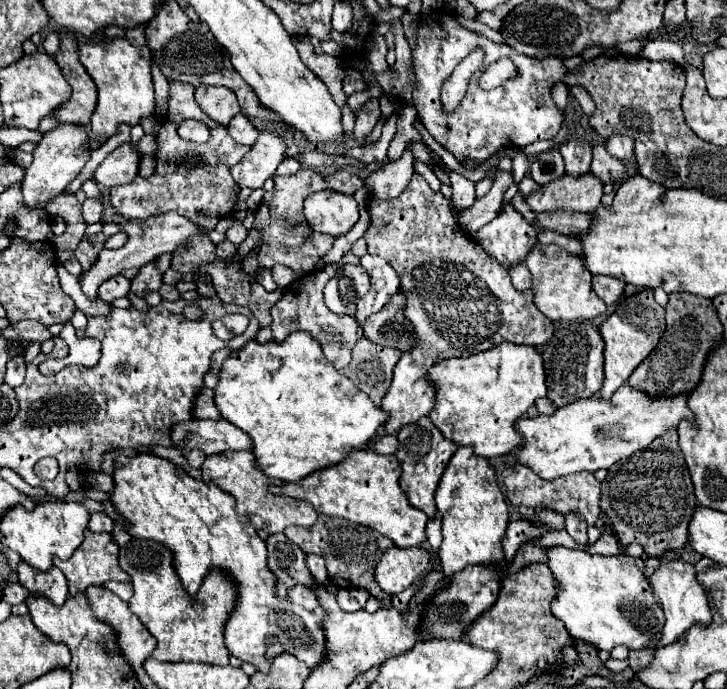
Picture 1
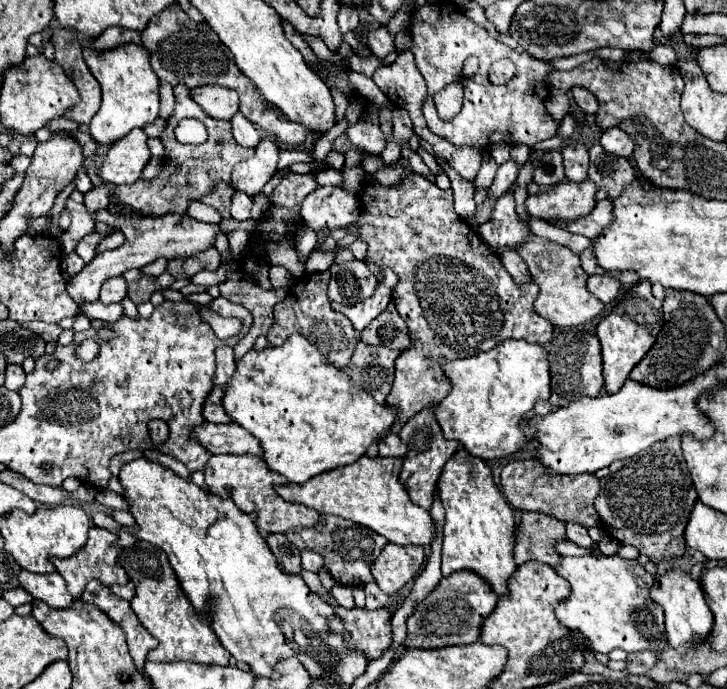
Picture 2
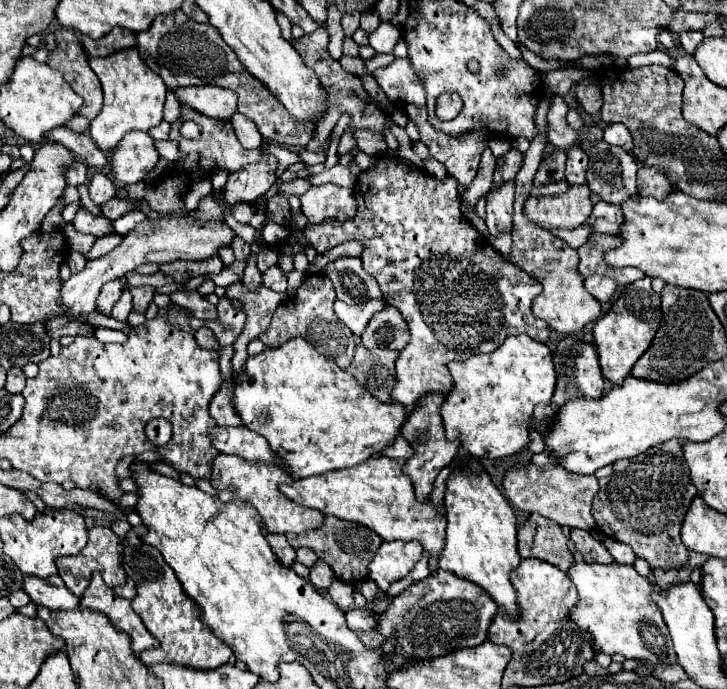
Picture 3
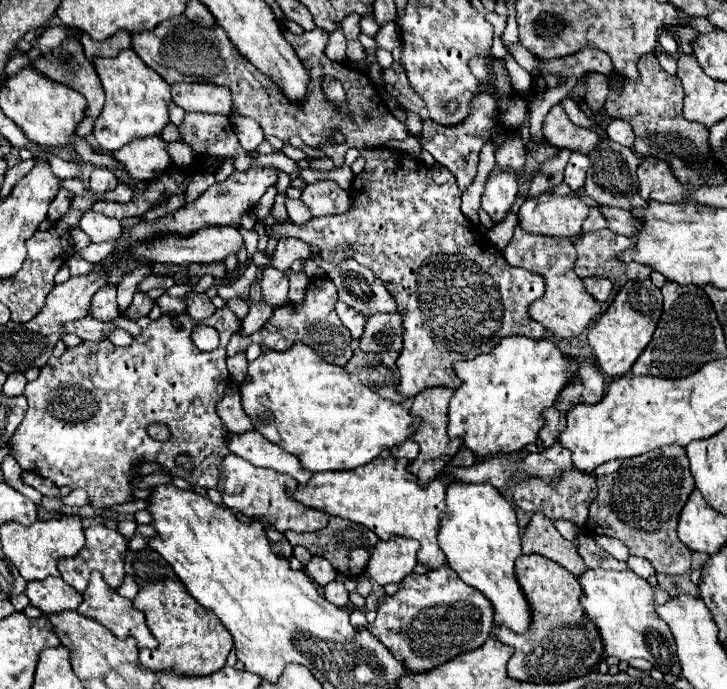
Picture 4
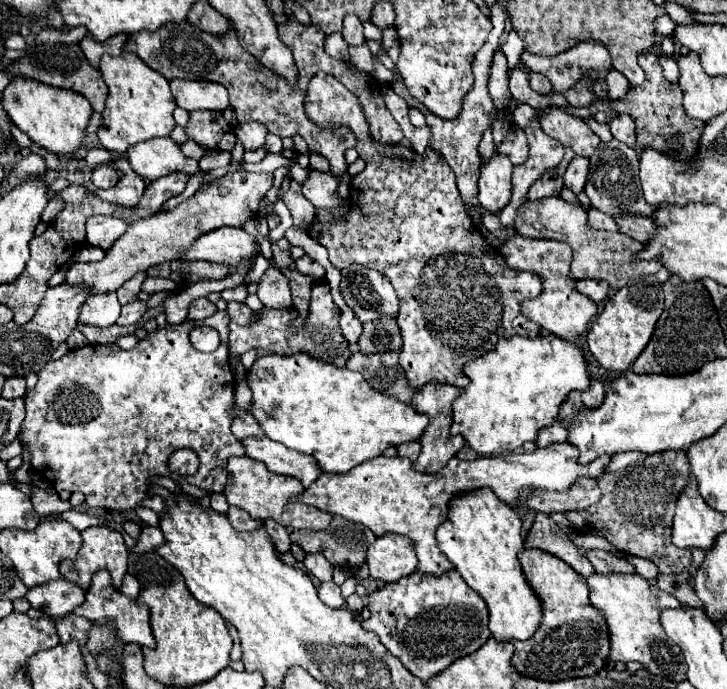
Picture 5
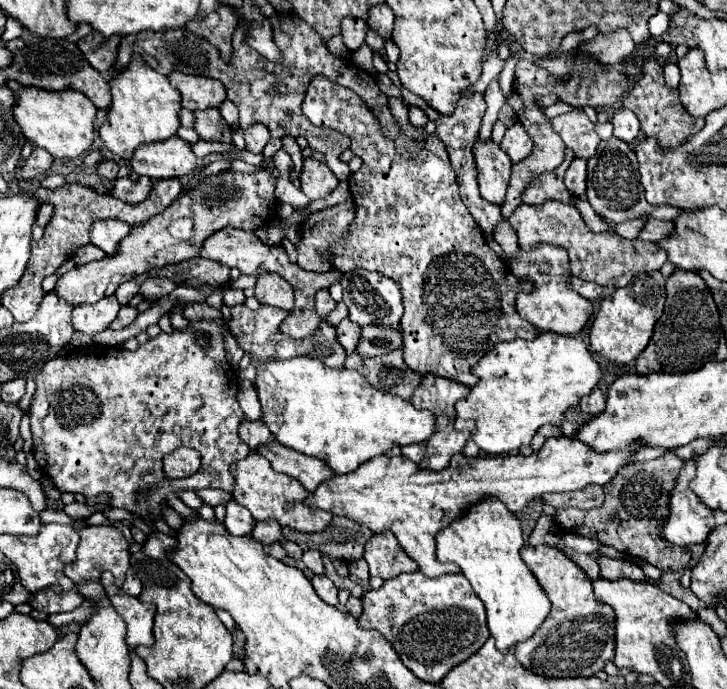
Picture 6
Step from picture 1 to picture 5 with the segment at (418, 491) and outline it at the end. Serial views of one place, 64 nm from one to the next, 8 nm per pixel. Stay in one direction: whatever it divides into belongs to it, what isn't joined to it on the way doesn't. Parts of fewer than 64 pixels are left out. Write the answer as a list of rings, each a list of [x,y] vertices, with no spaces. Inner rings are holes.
[[[430,382],[430,384],[424,384],[422,388],[418,388],[418,392],[414,394],[412,398],[412,408],[418,410],[418,412],[424,412],[430,416],[430,424],[424,432],[424,436],[420,438],[420,444],[422,444],[422,452],[420,452],[420,458],[414,462],[416,470],[418,472],[430,472],[430,474],[436,474],[440,472],[448,460],[458,454],[458,450],[466,444],[464,442],[464,436],[452,436],[450,434],[450,424],[452,424],[452,402],[456,400],[456,396],[460,396],[462,390],[452,386],[452,384],[438,384],[438,382]]]

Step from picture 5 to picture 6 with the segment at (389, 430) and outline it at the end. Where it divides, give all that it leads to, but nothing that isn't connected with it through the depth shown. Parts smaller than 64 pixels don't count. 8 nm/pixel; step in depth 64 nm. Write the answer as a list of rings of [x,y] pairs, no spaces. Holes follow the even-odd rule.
[[[292,358],[260,362],[256,368],[256,390],[264,412],[264,424],[274,432],[276,440],[296,452],[324,460],[336,474],[348,474],[374,456],[386,454],[392,446],[408,446],[426,442],[436,430],[436,416],[428,410],[418,410],[410,400],[380,392],[366,382],[356,370],[334,370],[316,358]]]

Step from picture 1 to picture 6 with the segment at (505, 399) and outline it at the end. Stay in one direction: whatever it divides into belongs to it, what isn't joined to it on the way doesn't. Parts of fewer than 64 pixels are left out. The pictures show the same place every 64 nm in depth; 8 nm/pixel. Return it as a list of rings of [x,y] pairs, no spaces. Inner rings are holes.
[[[542,332],[542,334],[538,334],[534,340],[514,338],[512,342],[498,342],[498,344],[472,368],[472,372],[480,378],[480,382],[478,382],[476,386],[472,386],[468,398],[456,402],[456,424],[454,424],[454,426],[456,426],[456,430],[470,430],[472,440],[480,446],[480,450],[484,450],[484,452],[488,452],[488,454],[510,454],[510,452],[516,452],[516,450],[522,448],[522,446],[530,446],[530,440],[532,440],[532,436],[536,434],[536,430],[538,430],[540,426],[544,426],[544,424],[560,426],[562,420],[564,420],[566,410],[578,406],[578,404],[580,404],[580,398],[588,396],[594,388],[598,388],[598,386],[600,386],[600,380],[602,380],[600,366],[598,366],[598,362],[594,360],[590,348],[588,348],[580,338],[576,338],[576,336],[560,336],[560,334],[554,334],[554,332]]]

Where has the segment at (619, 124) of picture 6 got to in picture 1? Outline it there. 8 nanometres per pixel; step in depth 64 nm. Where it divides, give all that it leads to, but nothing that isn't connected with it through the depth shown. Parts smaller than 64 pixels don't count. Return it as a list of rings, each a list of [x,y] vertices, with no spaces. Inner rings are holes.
[[[612,134],[612,136],[608,136],[606,138],[606,150],[612,154],[612,156],[616,156],[616,158],[620,158],[620,160],[630,160],[632,156],[634,156],[634,142],[628,138],[628,136],[620,136],[620,134]]]

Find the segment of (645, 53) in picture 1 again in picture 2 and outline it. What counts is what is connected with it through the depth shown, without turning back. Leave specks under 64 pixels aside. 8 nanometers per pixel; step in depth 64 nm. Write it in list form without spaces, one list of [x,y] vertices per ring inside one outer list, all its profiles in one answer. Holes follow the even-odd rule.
[[[655,45],[649,54],[650,60],[662,65],[675,66],[678,62],[675,50],[670,45]]]

